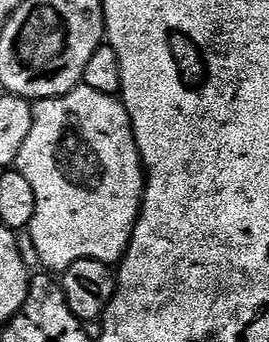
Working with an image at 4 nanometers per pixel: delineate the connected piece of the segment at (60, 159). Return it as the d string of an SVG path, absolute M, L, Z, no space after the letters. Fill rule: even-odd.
M83 83L68 95L37 102L34 105L32 131L28 133L28 139L24 141L24 147L20 147L16 169L17 172L24 175L28 183L32 184L33 194L36 195L36 215L33 216L30 235L32 235L34 249L39 259L44 266L49 268L47 269L49 272L63 273L72 263L84 260L104 262L109 265L116 265L121 262L129 250L130 240L138 224L140 206L144 200L144 164L142 162L142 152L138 149L138 143L134 138L134 128L130 122L130 116L125 105L117 96L92 91L92 87L88 87Z

